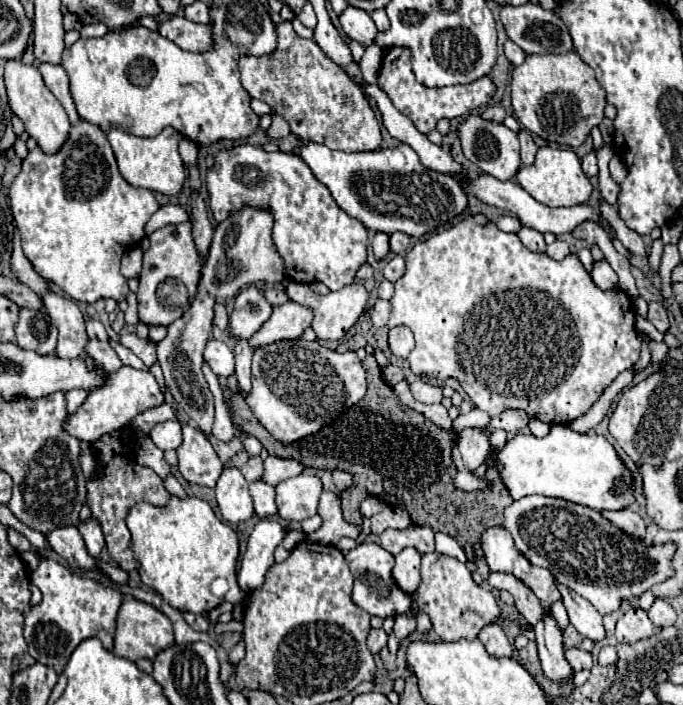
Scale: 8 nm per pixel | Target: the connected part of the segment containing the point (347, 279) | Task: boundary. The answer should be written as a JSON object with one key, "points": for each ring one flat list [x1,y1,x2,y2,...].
{"points":[[237,145,233,149,223,149,215,153,215,163,211,169,207,169,205,185,209,191,209,205,217,221,227,219,231,211,241,209,243,205,269,207,273,211,275,215,273,241,285,261,287,277,293,281,299,283,321,281,331,291,337,291,353,283,357,269,367,261,367,229,357,219,349,217,335,203,331,191,313,175,313,171,305,165,305,161,299,155,289,155,281,151,267,153,263,151,263,147,253,145]]}

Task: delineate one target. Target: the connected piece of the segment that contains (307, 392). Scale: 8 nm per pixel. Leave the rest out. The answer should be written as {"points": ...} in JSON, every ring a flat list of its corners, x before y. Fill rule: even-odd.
{"points":[[293,339,255,349,253,389,245,395,245,401,277,441,295,443,317,433,325,423,341,415,341,411,363,399,365,389,365,373,353,351,337,353,317,341]]}

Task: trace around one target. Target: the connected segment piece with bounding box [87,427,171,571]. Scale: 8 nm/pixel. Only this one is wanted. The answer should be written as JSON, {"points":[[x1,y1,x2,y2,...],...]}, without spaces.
{"points":[[123,427,119,431,111,431,109,435,101,435,93,443,93,451,97,455,97,471,95,477,87,481,87,505,91,507,93,517,99,521,101,531,105,535,105,545,109,551,109,557,125,571,137,571,137,557,131,549,131,535,125,525,125,517,129,515,129,509,141,501,151,503,155,507,163,507,169,501,169,493,163,485,163,479,149,469,135,461,135,449,131,441,125,441,125,433,129,433,131,427]]}

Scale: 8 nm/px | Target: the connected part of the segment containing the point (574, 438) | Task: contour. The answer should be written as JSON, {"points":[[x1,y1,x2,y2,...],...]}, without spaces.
{"points":[[563,425,551,427,541,439,531,433,517,433,503,445,503,449,491,447,487,457,493,459,491,465,499,471,499,477,513,499,547,495,599,511,617,511,633,503,633,477,629,469,617,457,613,445,595,433,577,433]]}

